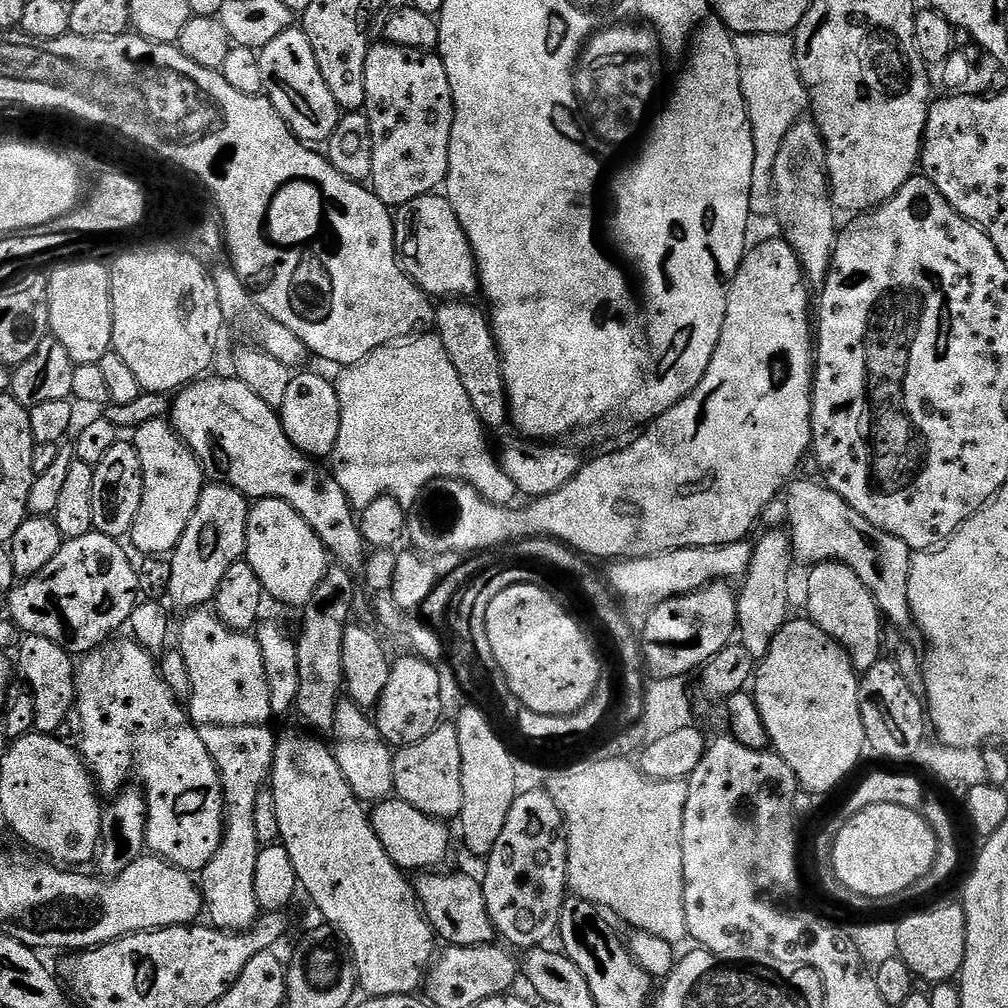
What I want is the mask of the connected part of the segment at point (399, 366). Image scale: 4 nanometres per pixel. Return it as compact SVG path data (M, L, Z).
M434 334L419 336L371 352L365 360L347 365L341 371L344 373L335 377L340 425L338 442L330 457L331 475L356 510L363 510L370 506L370 502L383 496L394 498L405 510L411 509L420 499L425 486L436 480L460 480L483 500L497 506L511 505L511 500L518 496L516 484L491 456L484 442L486 429L480 423L480 417L476 415L442 342Z

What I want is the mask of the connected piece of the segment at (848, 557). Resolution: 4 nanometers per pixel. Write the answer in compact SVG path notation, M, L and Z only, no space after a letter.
M806 480L791 481L784 490L786 514L788 516L789 540L792 542L793 559L797 563L815 566L826 561L837 560L849 565L860 577L862 584L870 591L879 607L881 615L898 628L912 628L914 621L909 608L909 568L912 565L912 550L897 536L890 535L880 528L872 526L831 488L821 483Z

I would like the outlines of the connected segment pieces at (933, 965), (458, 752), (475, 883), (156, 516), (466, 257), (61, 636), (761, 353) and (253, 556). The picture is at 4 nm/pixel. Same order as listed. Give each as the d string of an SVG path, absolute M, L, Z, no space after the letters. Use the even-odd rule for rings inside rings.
M963 903L940 904L925 912L916 912L896 924L896 952L917 981L929 980L935 986L959 977L966 958L966 914Z
M442 722L422 742L414 742L410 746L399 749L392 757L392 787L395 795L405 800L414 810L420 810L435 820L448 822L459 817L462 810L462 750L458 746L458 730L455 723Z
M424 874L420 881L415 881L414 891L416 899L420 905L428 925L432 927L433 933L445 945L457 948L473 948L479 944L491 944L497 939L496 927L492 925L492 919L488 916L488 911L484 905L484 889L481 881L472 876L432 876L436 874Z
M167 419L152 420L134 429L131 444L138 450L144 471L142 506L132 523L131 547L148 556L164 556L176 551L178 542L198 506L198 498L206 486L200 460L186 446Z
M429 194L422 198L414 198L414 202L406 202L395 209L396 226L396 259L400 268L430 298L472 298L478 292L476 265L472 259L472 248L468 245L462 226L450 206L447 195Z
M95 530L73 540L65 540L58 554L38 575L27 577L12 589L7 597L7 615L20 628L21 633L38 638L50 638L50 642L58 642L58 646L73 654L94 652L109 643L119 633L116 631L120 627L123 629L132 617L132 611L138 603L136 591L140 588L136 568L128 557L129 549L124 549L120 544L123 543L117 537L107 536Z
M782 238L776 240L764 240L761 244L753 243L751 247L744 253L744 261L738 266L738 270L734 274L732 283L728 285L728 301L726 302L726 318L722 322L722 334L718 346L714 350L714 354L710 358L710 366L706 370L706 374L698 382L698 386L688 396L683 396L674 407L666 410L666 414L662 414L656 420L651 422L635 437L637 438L633 444L628 444L625 448L620 448L617 452L608 452L605 456L596 456L592 461L581 463L578 474L574 474L574 478L570 478L570 482L566 482L566 486L562 486L556 492L551 492L549 496L539 497L535 501L536 504L532 508L532 513L528 516L528 524L532 527L531 531L537 536L549 536L551 540L561 540L563 544L569 544L571 548L580 553L585 558L596 560L608 560L607 562L619 562L622 560L641 560L647 556L660 556L663 552L673 552L679 548L720 548L723 544L736 544L739 540L745 539L749 534L748 531L756 524L756 519L763 514L768 508L768 503L781 495L782 489L797 475L796 467L804 460L804 455L809 455L812 447L812 381L814 379L814 328L810 323L810 308L808 312L808 291L809 285L804 278L804 272L800 268L798 262L798 254L794 254L794 250Z
M257 500L249 507L244 554L265 593L296 610L303 609L314 598L314 590L318 590L322 578L330 571L330 553L318 534L281 500Z

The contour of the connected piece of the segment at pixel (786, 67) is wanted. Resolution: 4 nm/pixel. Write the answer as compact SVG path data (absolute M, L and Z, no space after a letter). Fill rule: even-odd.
M737 35L734 43L740 63L740 89L754 140L754 178L750 182L750 206L753 217L771 217L774 212L774 162L778 159L782 138L786 138L797 120L801 119L800 107L808 104L808 91L798 74L796 46L791 35Z

